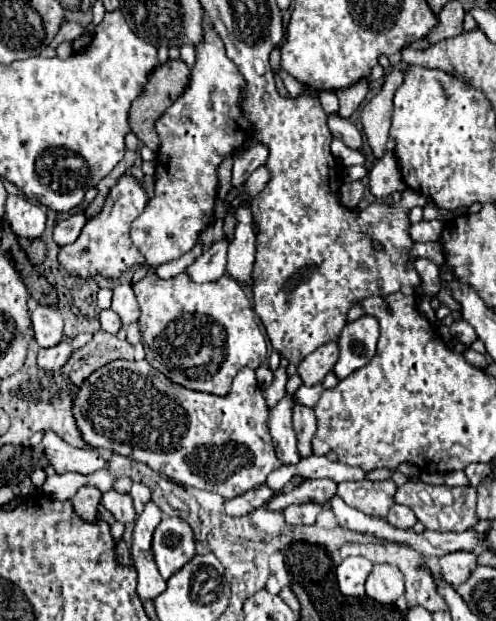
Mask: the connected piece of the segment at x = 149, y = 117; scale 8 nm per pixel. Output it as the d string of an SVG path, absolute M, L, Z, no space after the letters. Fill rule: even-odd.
M175 59L175 61L167 61L165 65L159 65L153 73L151 73L151 77L149 77L149 81L147 81L147 85L145 85L145 89L143 89L143 93L133 101L133 105L131 105L131 111L129 111L129 123L131 123L131 129L133 129L133 133L157 155L157 149L159 149L159 135L157 135L157 131L155 131L155 123L157 123L157 119L165 113L165 109L169 109L169 105L173 105L173 101L177 101L177 97L181 97L181 93L185 91L185 87L189 85L189 73L191 73L191 69L181 61L181 59Z

